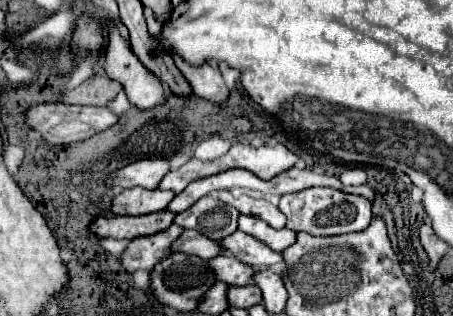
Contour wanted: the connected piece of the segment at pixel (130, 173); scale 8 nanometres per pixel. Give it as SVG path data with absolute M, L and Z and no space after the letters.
M144 158L144 160L132 162L124 168L114 170L108 176L106 186L110 186L110 188L140 186L140 188L146 188L146 190L154 190L166 172L168 172L168 160L164 160L164 158Z

